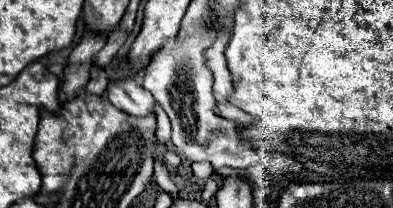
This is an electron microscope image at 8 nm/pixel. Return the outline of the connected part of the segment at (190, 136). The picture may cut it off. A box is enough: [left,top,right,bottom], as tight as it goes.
[142,36,258,170]

